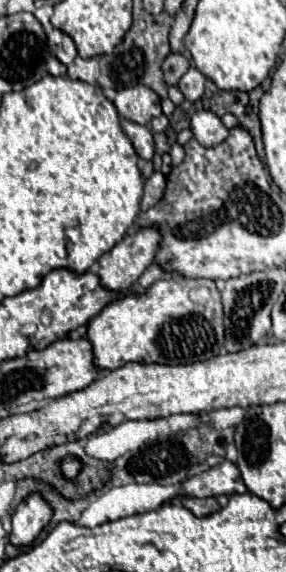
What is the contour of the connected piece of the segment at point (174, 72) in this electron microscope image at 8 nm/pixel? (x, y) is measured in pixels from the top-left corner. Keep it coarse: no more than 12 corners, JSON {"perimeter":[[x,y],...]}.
{"perimeter":[[170,52],[162,64],[164,84],[176,86],[188,72],[184,54]]}

